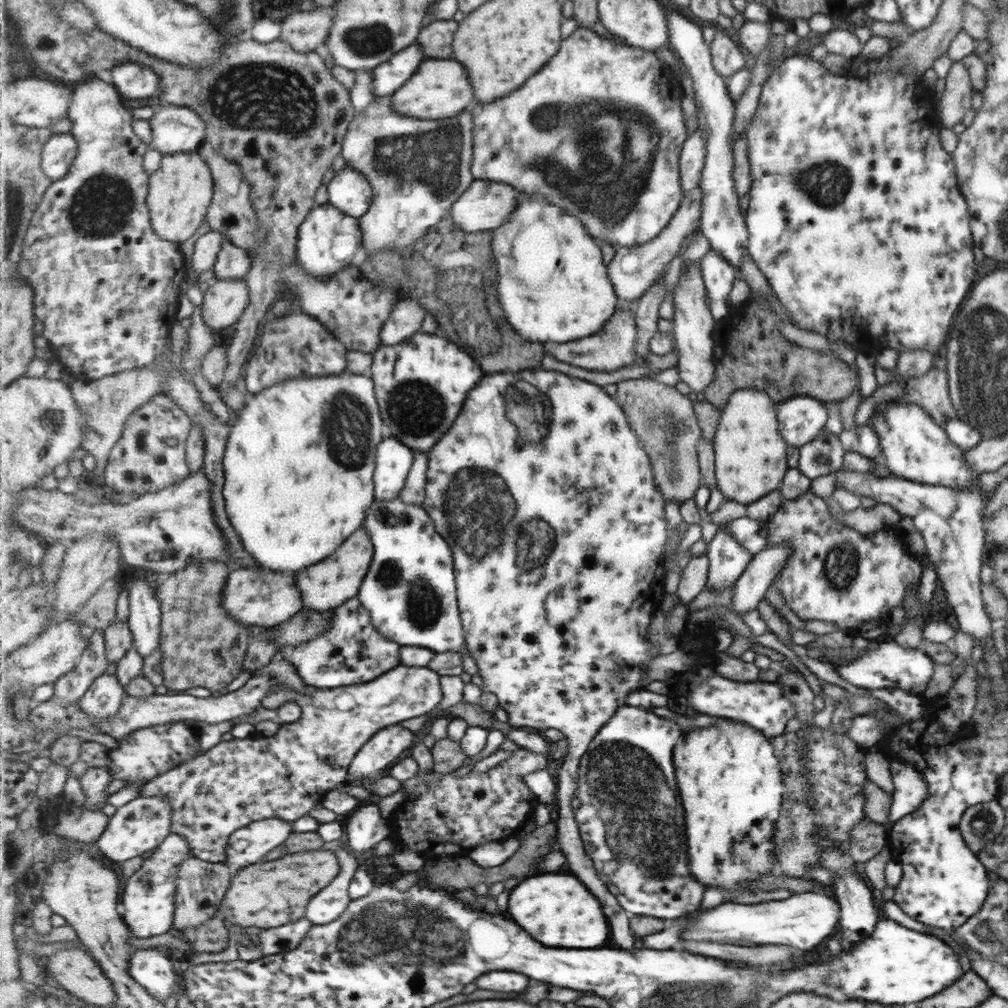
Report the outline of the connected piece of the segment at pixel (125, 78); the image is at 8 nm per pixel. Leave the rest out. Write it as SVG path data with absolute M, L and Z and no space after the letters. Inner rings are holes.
M121 64L108 72L110 81L124 97L151 98L160 93L159 73L141 64Z

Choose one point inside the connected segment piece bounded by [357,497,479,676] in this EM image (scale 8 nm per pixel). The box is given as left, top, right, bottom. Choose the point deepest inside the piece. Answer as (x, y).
(410, 591)

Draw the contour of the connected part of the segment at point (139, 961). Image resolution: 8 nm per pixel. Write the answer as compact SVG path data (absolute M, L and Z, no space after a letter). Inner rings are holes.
M151 948L136 951L130 960L131 975L159 1000L167 1000L175 992L175 986L182 983L175 974L173 956L161 948Z

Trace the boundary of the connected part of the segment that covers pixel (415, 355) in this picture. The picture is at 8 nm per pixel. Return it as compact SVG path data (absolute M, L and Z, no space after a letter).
M423 332L394 345L381 344L374 352L371 371L372 379L376 383L377 401L381 404L381 414L385 416L385 424L391 430L395 430L395 436L405 440L409 448L425 452L432 451L432 448L444 439L445 434L448 435L467 401L469 390L473 390L483 378L483 370L475 362L475 357L469 356L460 345L445 336Z

